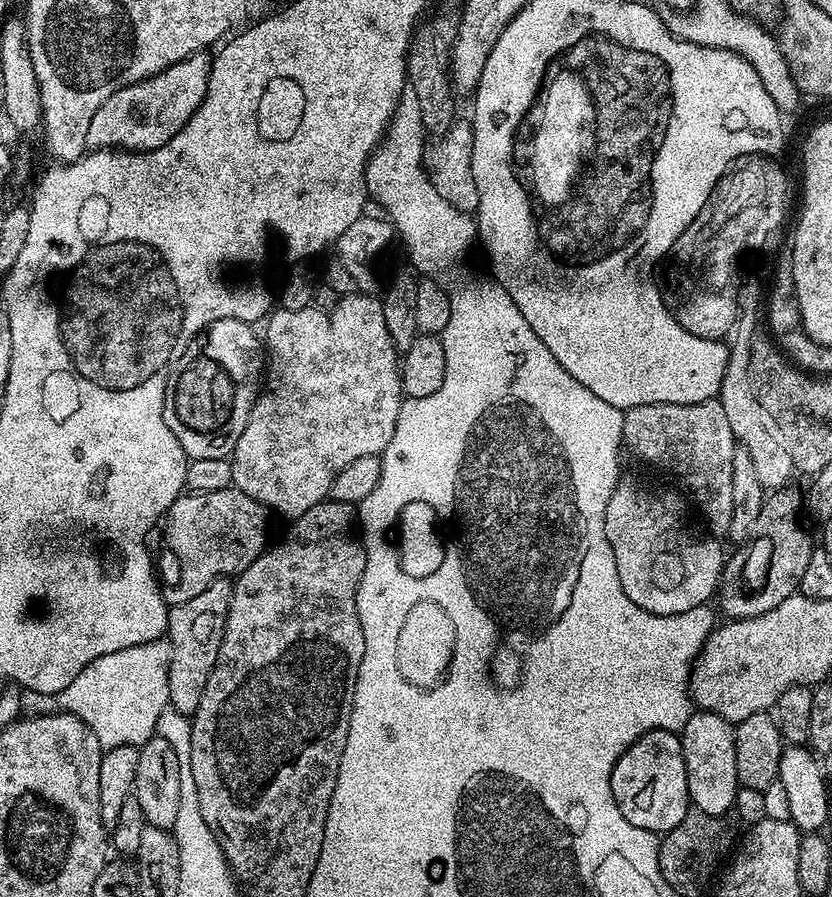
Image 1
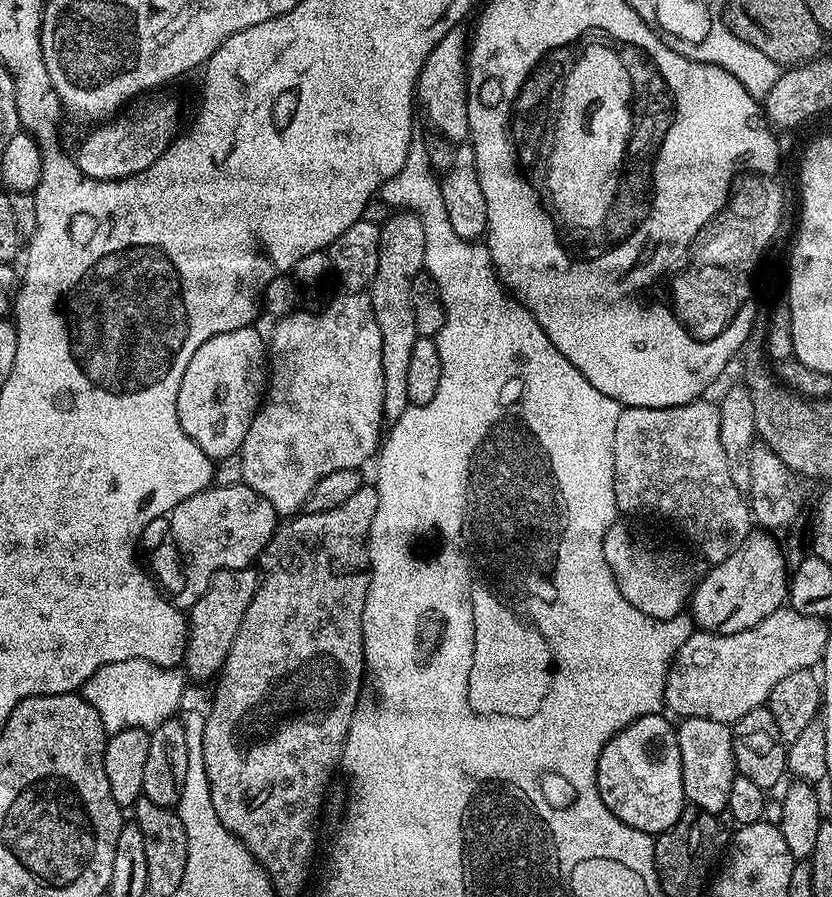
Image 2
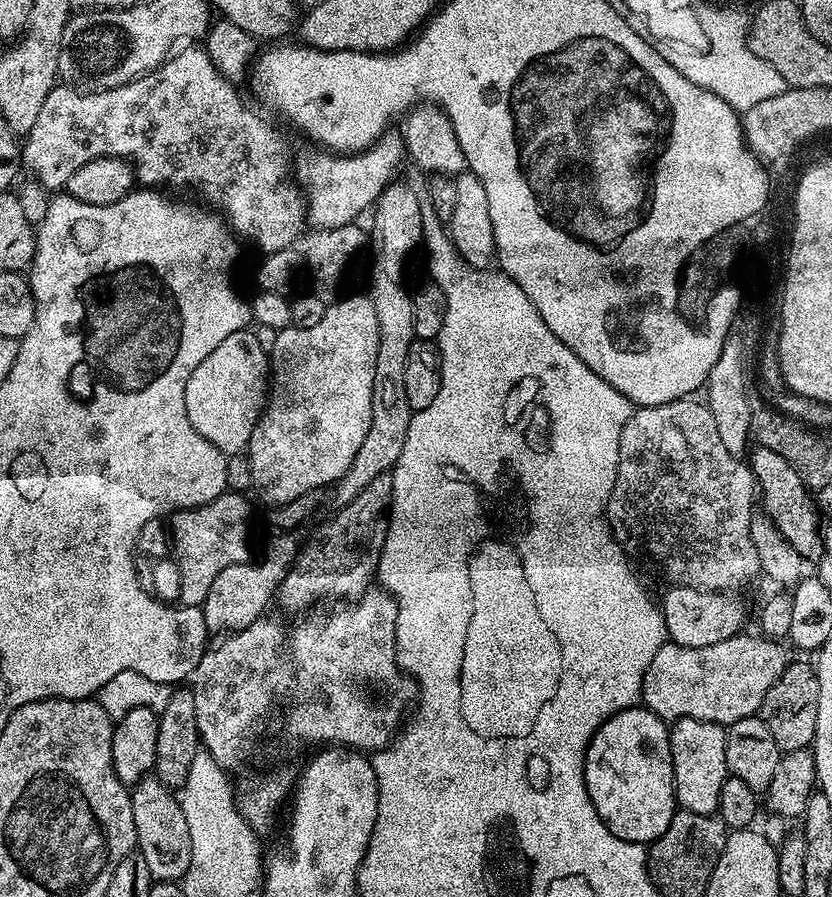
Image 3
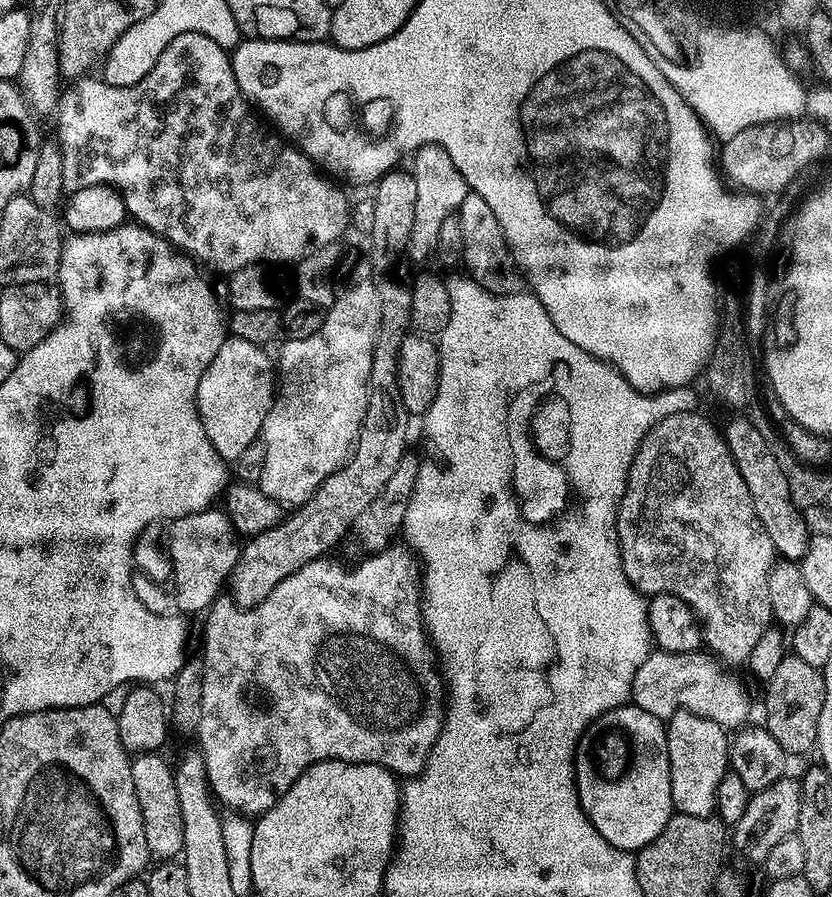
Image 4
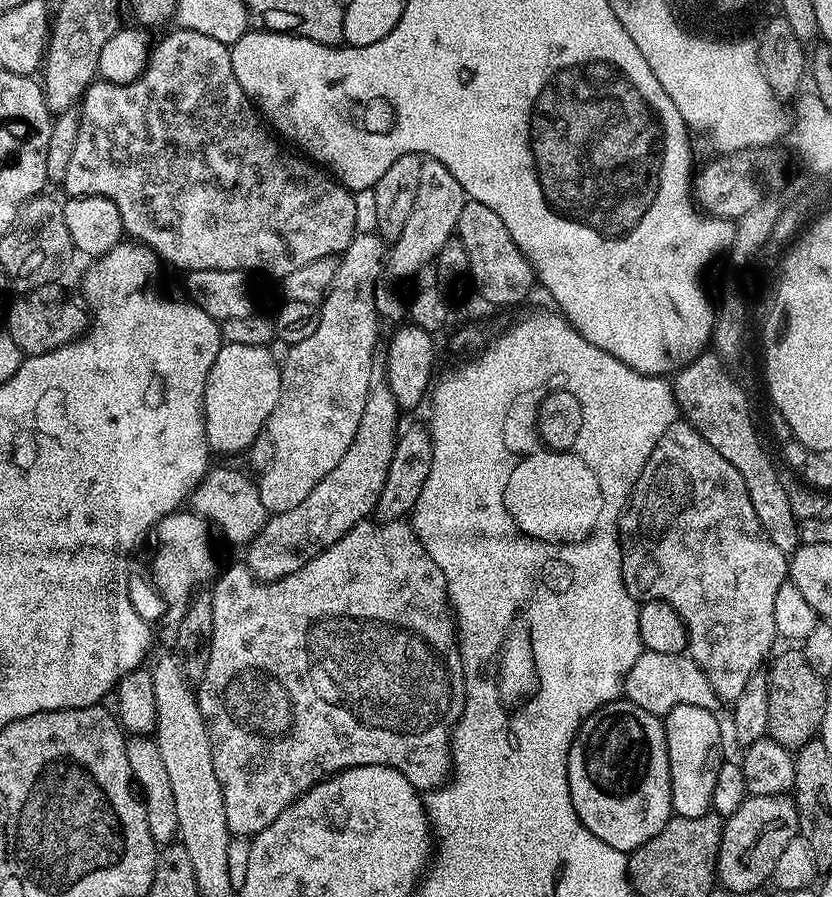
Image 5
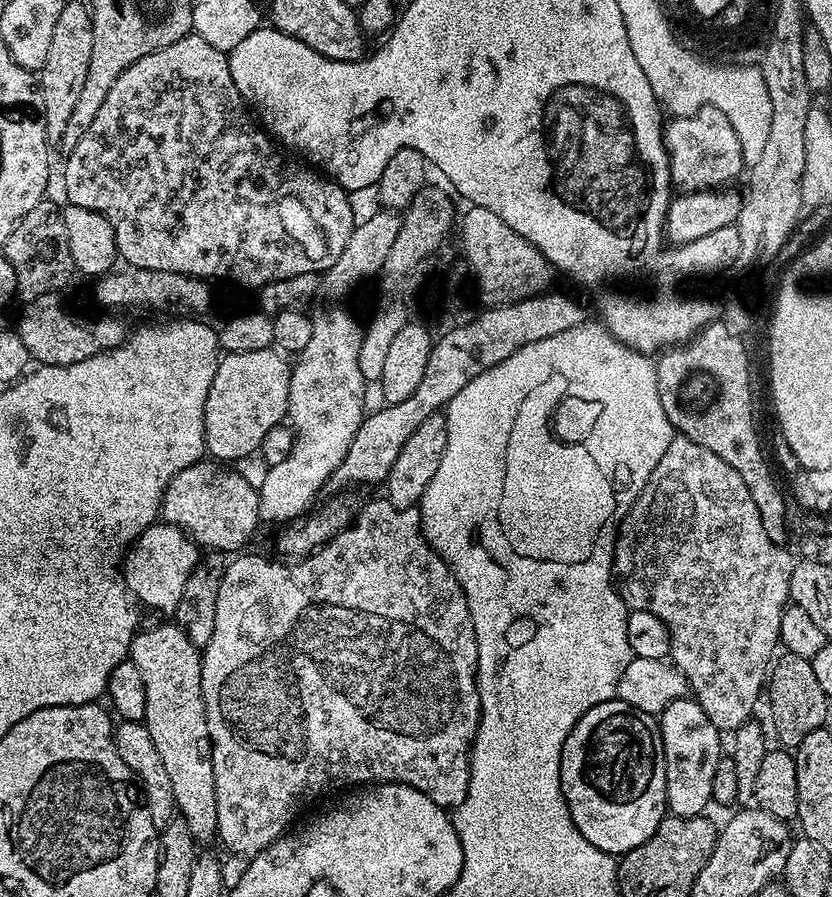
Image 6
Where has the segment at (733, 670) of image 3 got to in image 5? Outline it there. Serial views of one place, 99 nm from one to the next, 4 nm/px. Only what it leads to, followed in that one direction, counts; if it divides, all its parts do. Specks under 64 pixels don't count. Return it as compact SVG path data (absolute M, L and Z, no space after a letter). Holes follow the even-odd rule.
M647 650L630 666L624 679L623 695L634 706L642 706L650 714L661 718L674 706L702 706L715 709L718 704L716 691L710 686L706 674L687 654L654 654Z

